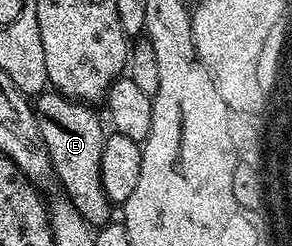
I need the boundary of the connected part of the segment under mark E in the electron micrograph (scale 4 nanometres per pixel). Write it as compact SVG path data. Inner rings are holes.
M45 89L35 96L34 108L38 130L49 153L55 182L60 182L63 198L73 203L88 226L99 229L113 218L114 204L102 189L102 149L106 127L91 106L73 101L55 89Z

